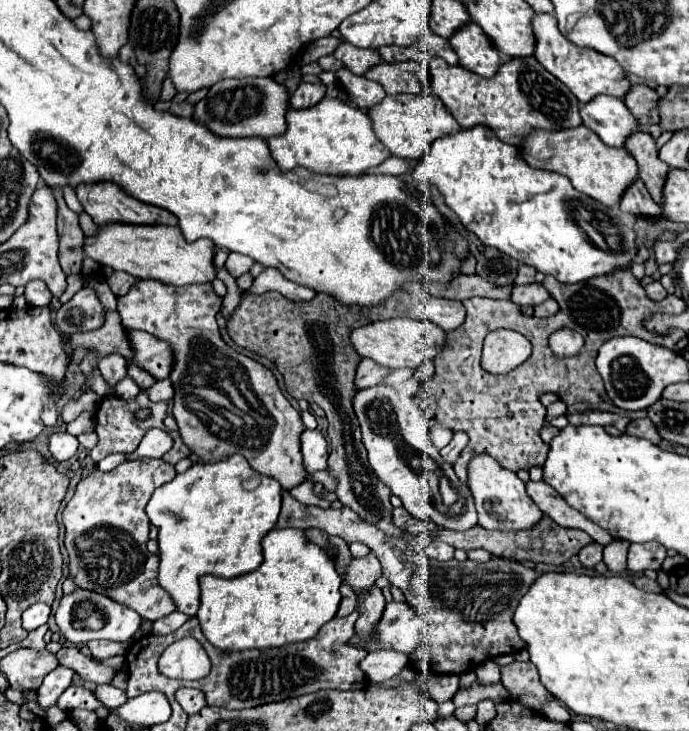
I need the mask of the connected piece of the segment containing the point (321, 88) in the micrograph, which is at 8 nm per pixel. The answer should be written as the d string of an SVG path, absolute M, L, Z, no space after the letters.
M302 82L296 88L296 92L292 94L292 98L290 98L290 108L294 108L294 110L310 108L310 106L318 104L324 98L324 92L326 92L326 86L324 84L308 84L308 82Z

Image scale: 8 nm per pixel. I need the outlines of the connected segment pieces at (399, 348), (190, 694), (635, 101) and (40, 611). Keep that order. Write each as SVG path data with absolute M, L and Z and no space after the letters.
M380 320L374 324L366 324L358 330L352 330L350 342L360 354L360 358L370 358L386 368L418 368L422 362L434 360L434 356L440 352L440 348L444 346L444 330L428 320Z
M180 688L176 692L176 700L180 702L180 706L184 708L186 714L196 714L198 710L202 710L206 706L206 698L204 698L202 690L196 690L196 688Z
M634 84L634 86L630 86L626 98L622 98L622 100L642 128L658 122L658 112L656 112L658 94L652 88L642 86L642 84Z
M32 604L24 614L22 614L22 626L30 632L36 630L38 626L46 624L50 616L50 606L46 604Z

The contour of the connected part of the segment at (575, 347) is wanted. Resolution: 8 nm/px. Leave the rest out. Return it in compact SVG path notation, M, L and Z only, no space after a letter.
M560 328L554 334L550 334L550 348L558 358L572 358L582 350L584 338L576 330Z

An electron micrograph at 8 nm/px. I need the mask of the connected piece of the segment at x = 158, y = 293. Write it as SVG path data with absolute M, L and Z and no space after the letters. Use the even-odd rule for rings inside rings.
M158 280L136 282L126 296L118 296L118 314L126 328L144 330L168 342L174 364L170 380L174 388L172 416L178 422L182 442L198 456L198 462L226 460L232 454L242 454L248 464L276 478L282 488L290 490L304 482L306 470L300 454L300 434L304 430L300 414L282 396L274 374L260 362L236 352L222 340L216 314L222 298L212 290L210 282L190 286L166 286ZM218 386L224 390L236 410L214 410L206 398L196 396L198 388Z

